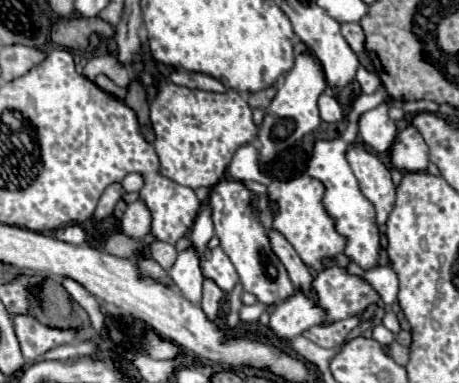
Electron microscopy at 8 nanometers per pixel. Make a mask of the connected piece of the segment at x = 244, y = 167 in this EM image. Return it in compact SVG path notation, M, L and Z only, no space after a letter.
M247 143L247 145L241 145L229 167L227 167L227 177L231 181L237 181L237 183L247 183L247 181L257 181L257 183L269 183L269 179L259 171L259 163L257 163L257 149Z

